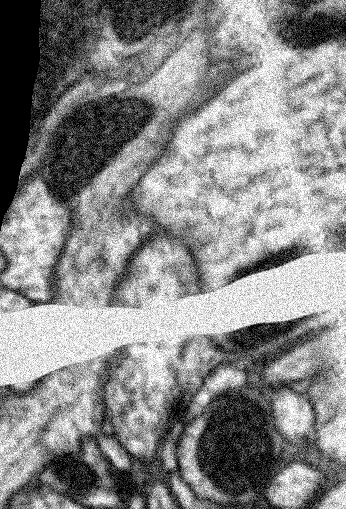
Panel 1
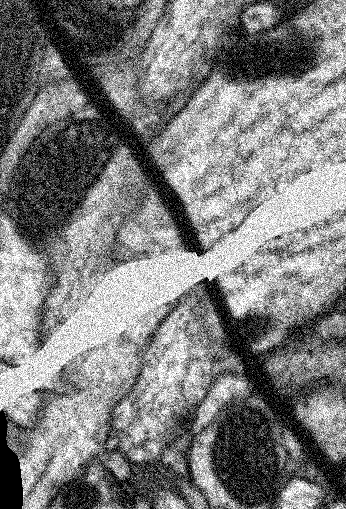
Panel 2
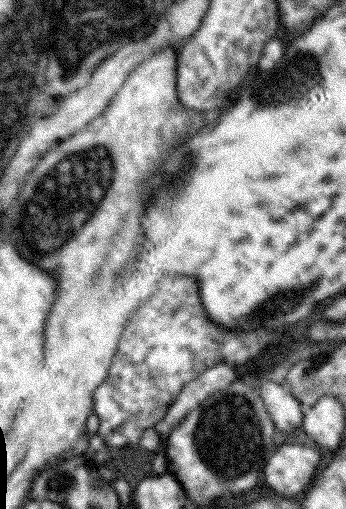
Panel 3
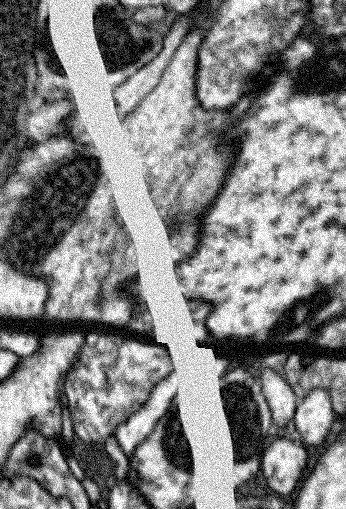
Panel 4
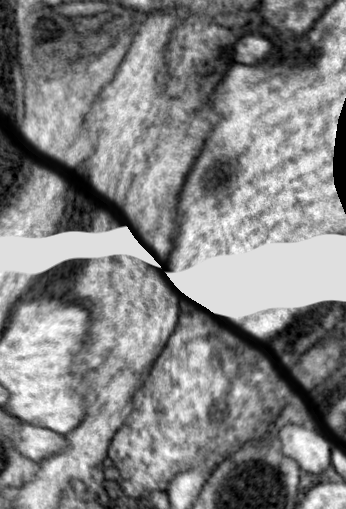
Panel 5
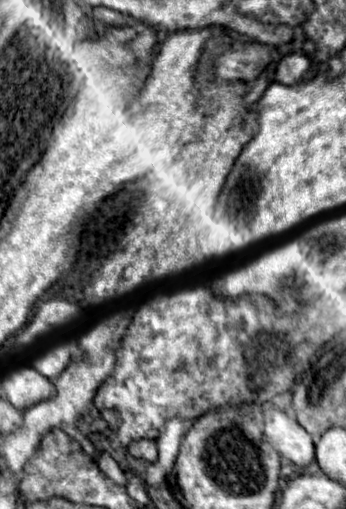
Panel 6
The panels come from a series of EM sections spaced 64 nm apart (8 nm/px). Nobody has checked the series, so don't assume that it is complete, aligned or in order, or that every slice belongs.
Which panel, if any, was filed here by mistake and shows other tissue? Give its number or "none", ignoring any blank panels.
none

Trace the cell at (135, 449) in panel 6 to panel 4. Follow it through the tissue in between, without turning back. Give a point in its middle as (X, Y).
(113, 449)

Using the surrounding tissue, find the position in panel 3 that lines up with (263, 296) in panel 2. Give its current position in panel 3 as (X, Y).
(290, 273)

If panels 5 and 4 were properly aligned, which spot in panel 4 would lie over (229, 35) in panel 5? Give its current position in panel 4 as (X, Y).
(280, 41)

